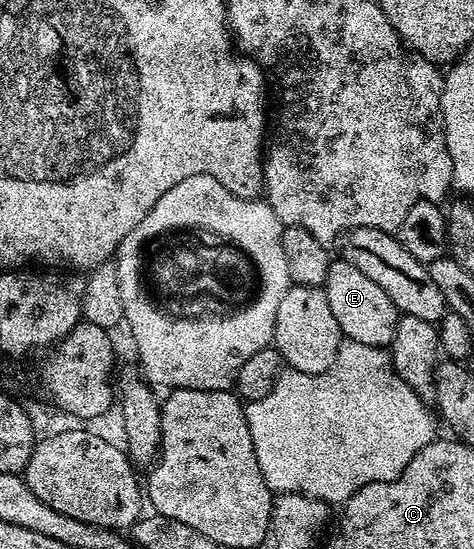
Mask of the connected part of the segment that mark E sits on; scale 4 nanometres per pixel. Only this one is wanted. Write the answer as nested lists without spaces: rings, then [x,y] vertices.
[[[344,257],[338,258],[338,263],[337,260],[330,262],[323,290],[344,338],[354,339],[363,345],[388,348],[395,337],[399,312],[391,297],[387,297],[387,293],[383,293],[367,273],[359,273],[359,269]]]

